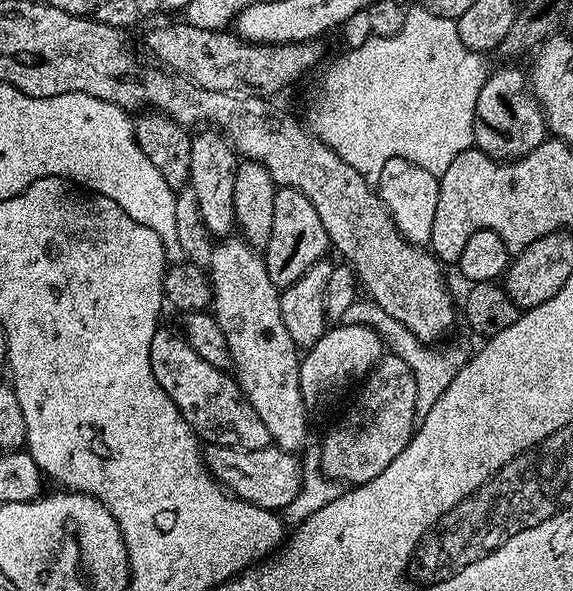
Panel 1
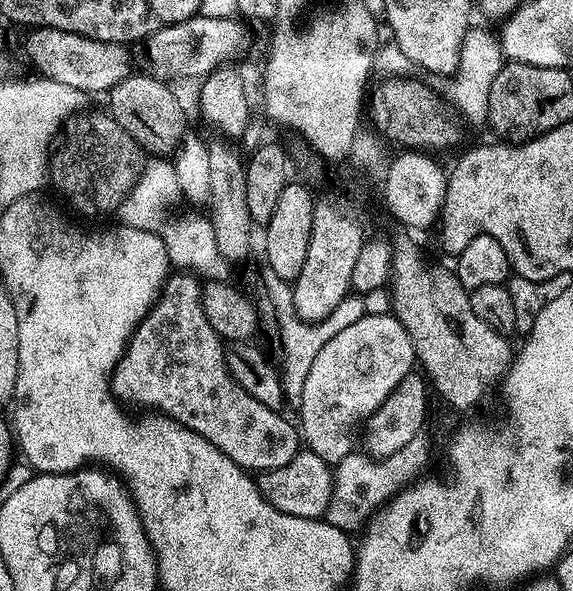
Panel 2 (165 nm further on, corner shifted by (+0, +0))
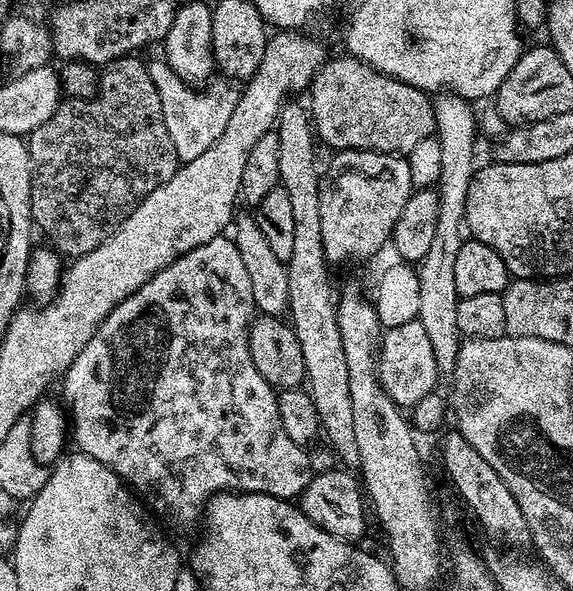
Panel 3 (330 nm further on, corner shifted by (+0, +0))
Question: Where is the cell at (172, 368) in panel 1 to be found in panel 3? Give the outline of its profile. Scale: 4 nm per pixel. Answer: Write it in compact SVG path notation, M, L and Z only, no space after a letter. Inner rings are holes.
M221 234L210 242L182 254L170 266L166 266L158 274L146 282L146 286L130 294L118 305L104 321L99 330L86 342L84 349L74 358L67 372L62 377L64 384L64 400L67 415L70 417L70 436L76 439L75 447L90 458L102 462L120 477L129 488L135 490L146 501L147 507L157 517L165 516L176 524L192 524L205 515L208 501L217 492L261 492L277 496L280 500L291 501L299 497L314 475L309 464L309 453L305 445L294 442L290 434L286 434L280 417L280 402L277 389L262 378L258 366L254 366L254 358L250 356L248 330L252 326L257 307L254 293L251 290L250 275L246 272L245 263L238 252L238 246L232 238Z

